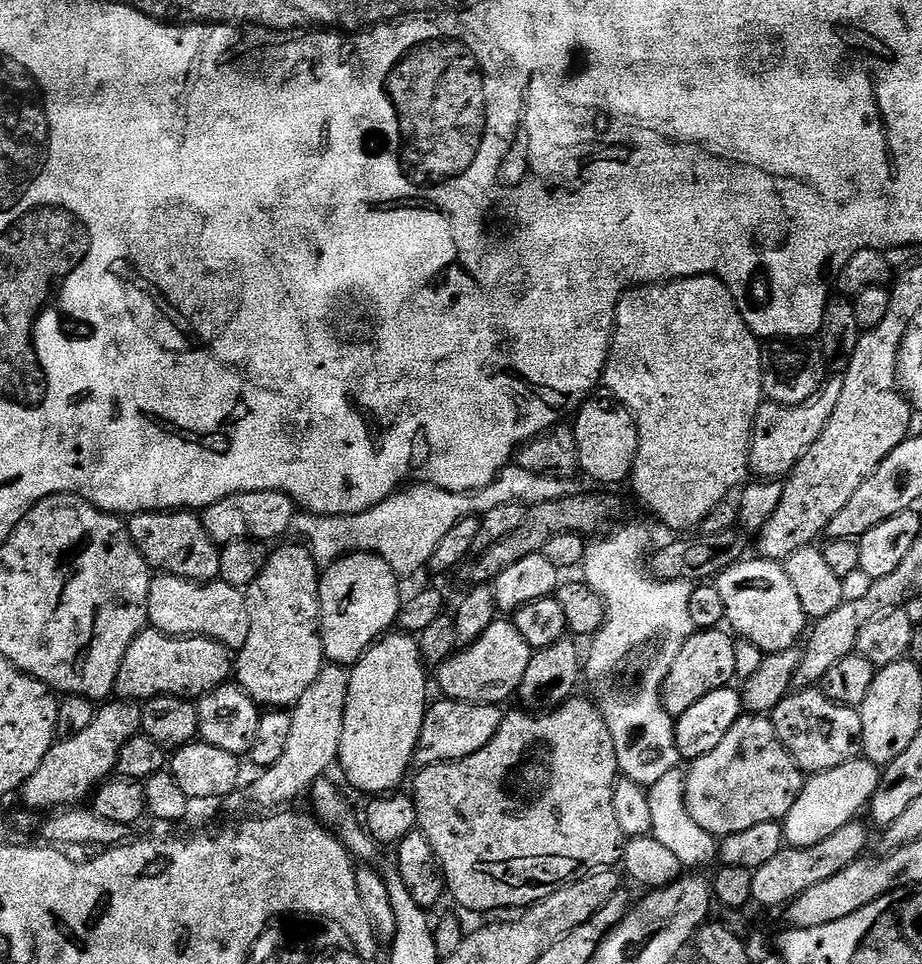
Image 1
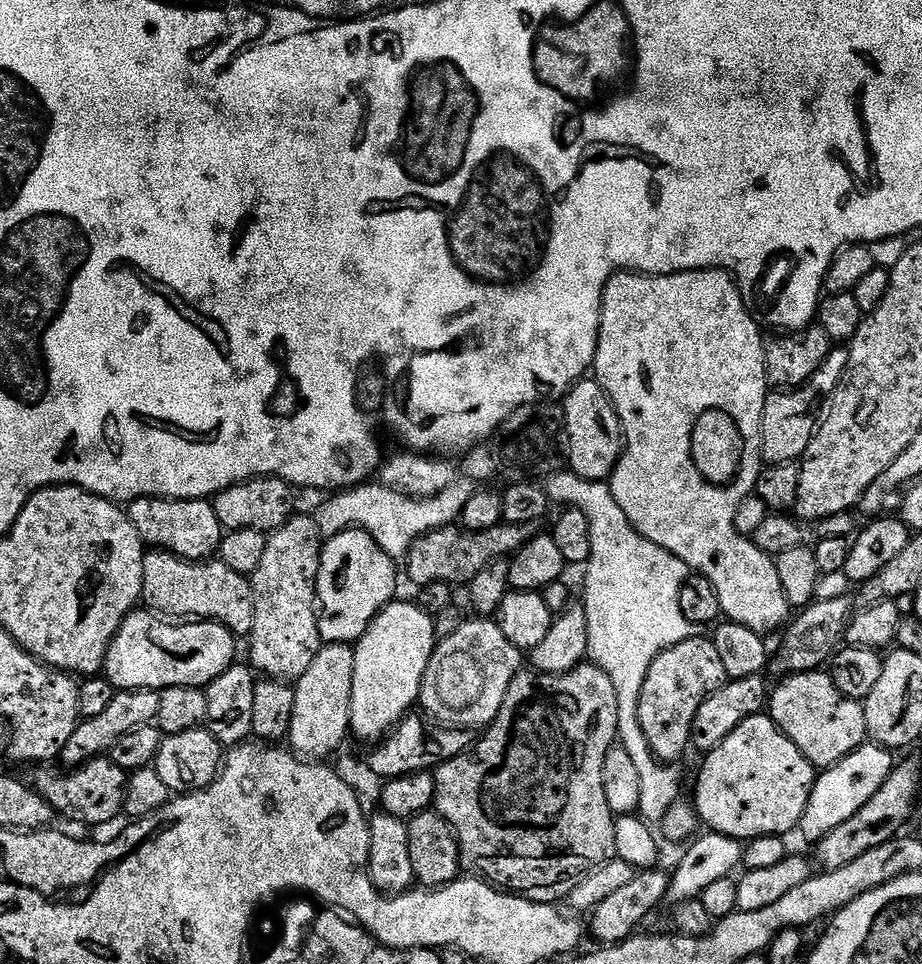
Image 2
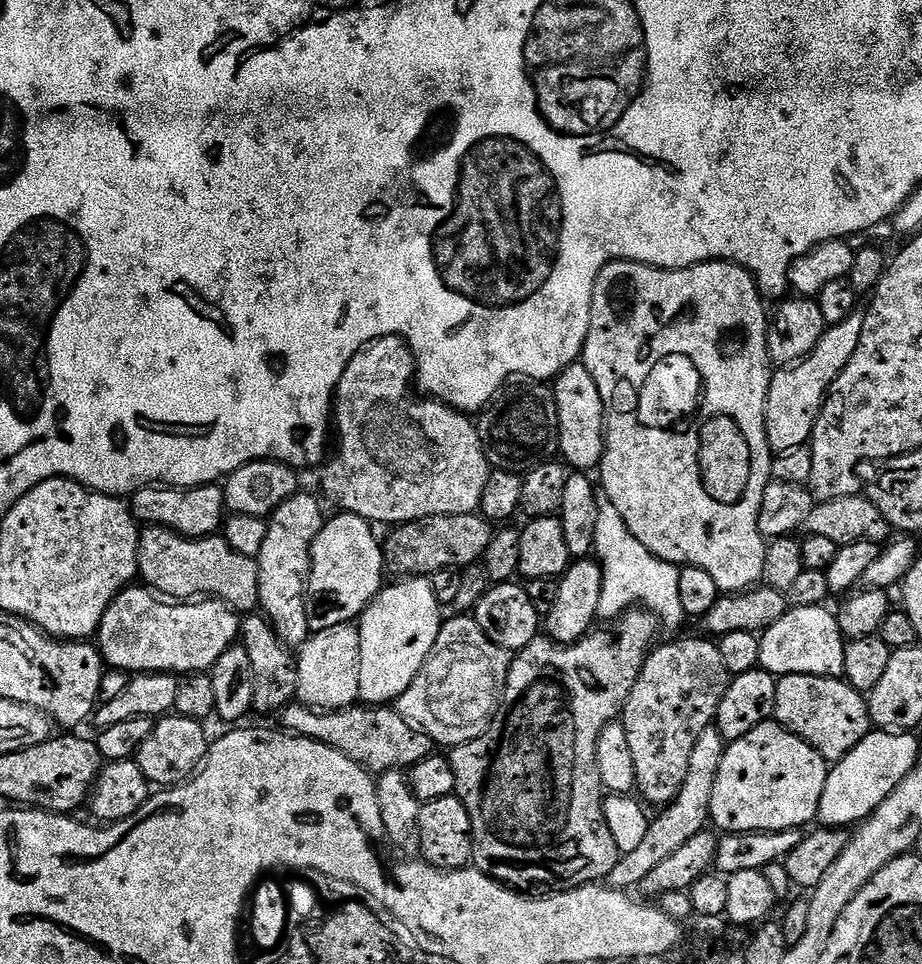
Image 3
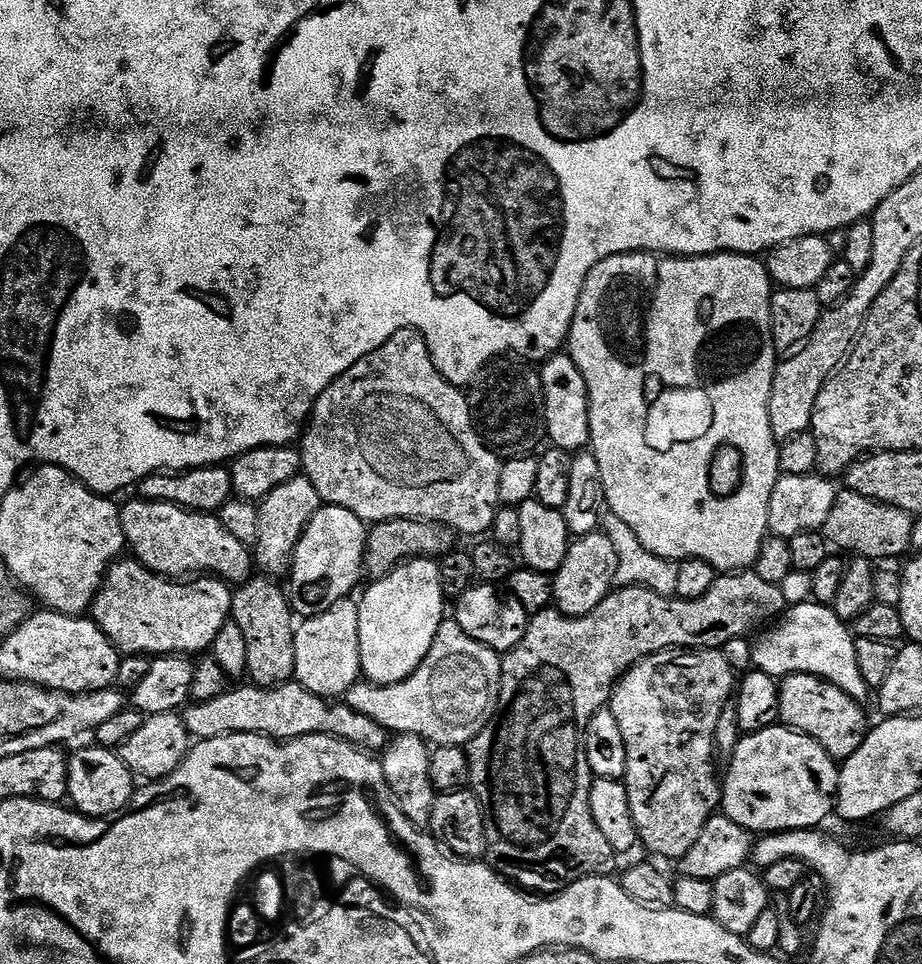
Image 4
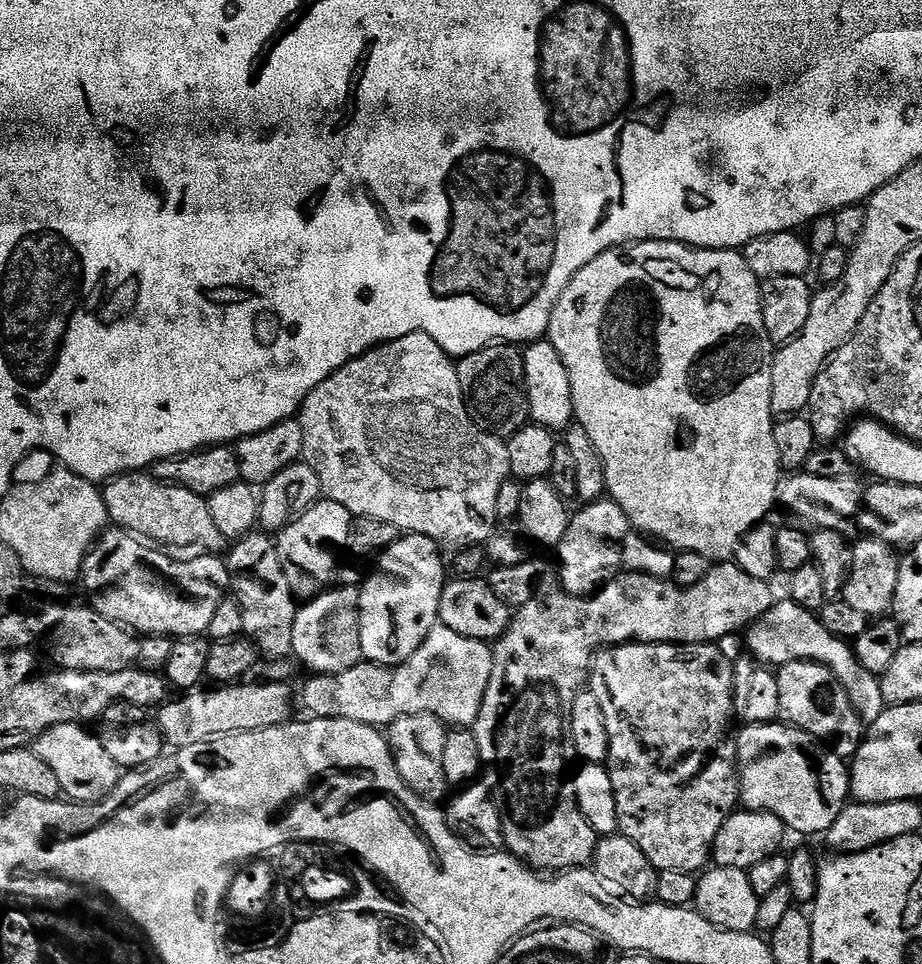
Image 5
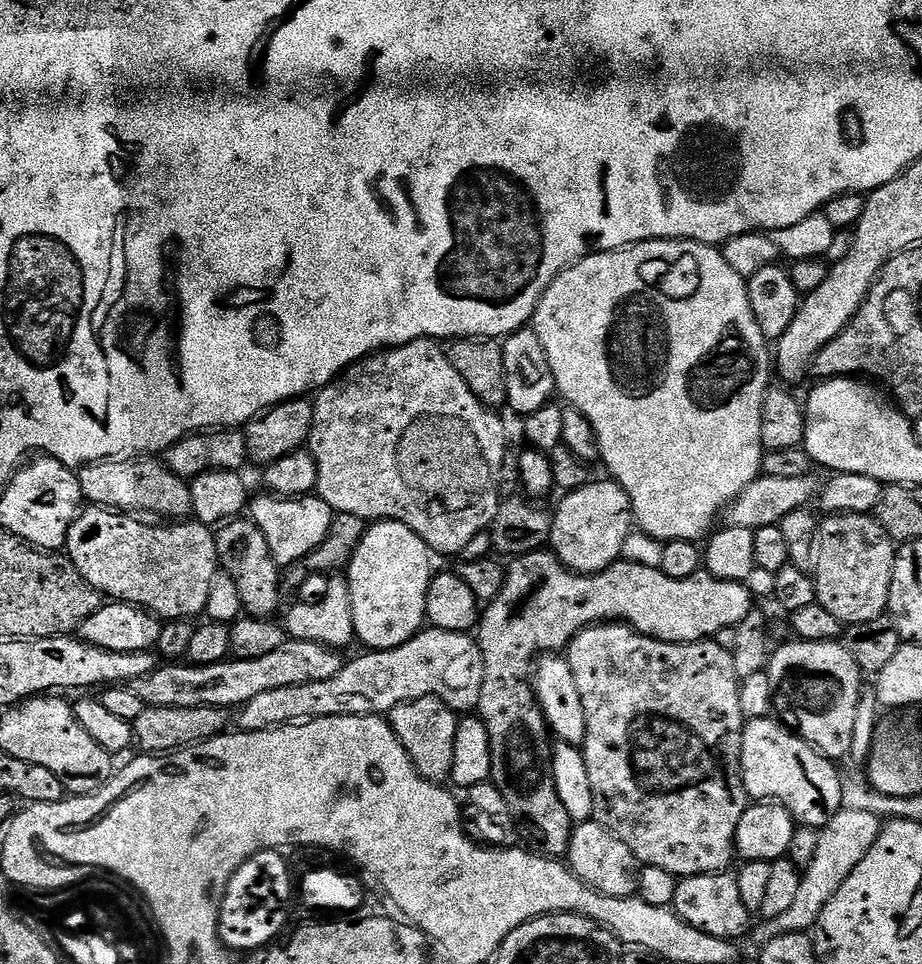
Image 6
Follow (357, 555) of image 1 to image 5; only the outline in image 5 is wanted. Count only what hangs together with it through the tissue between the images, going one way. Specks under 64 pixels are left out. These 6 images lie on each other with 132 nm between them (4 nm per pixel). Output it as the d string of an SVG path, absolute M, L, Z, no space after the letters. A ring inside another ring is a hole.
M321 499L310 510L306 510L290 526L281 528L275 537L278 558L282 562L282 570L286 570L286 582L290 582L290 590L296 595L297 601L307 602L320 595L333 583L336 576L336 559L340 551L349 547L352 538L352 526L354 517L346 506L338 506L338 502Z

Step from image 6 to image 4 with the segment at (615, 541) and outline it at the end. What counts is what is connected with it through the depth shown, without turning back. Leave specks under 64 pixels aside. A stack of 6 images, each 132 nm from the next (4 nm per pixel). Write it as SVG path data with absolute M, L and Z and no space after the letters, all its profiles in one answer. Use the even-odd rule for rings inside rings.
M597 530L577 536L569 543L568 553L562 566L556 573L552 585L554 586L555 607L567 616L585 616L590 610L597 608L614 590L616 571L618 570L618 552L614 550L614 542L608 533Z

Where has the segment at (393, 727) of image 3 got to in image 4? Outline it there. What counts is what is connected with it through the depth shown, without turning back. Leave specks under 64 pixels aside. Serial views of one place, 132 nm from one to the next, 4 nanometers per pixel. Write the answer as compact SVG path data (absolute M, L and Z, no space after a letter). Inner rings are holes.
M295 682L277 688L233 687L218 698L201 704L192 702L183 709L186 730L197 741L238 734L270 736L274 740L293 740L303 736L333 736L369 754L383 753L390 743L390 734L374 718L358 714L347 702L333 702L314 694Z

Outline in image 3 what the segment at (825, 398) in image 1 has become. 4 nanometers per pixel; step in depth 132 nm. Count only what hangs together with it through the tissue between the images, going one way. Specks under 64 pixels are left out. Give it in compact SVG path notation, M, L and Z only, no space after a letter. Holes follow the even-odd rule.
M860 310L850 314L846 322L827 325L822 338L818 338L818 346L814 346L809 356L794 365L773 371L764 403L764 429L773 453L794 450L811 441L824 396L838 374L846 370L850 358L854 358L854 350L858 350L858 338L862 338L863 325L864 312Z

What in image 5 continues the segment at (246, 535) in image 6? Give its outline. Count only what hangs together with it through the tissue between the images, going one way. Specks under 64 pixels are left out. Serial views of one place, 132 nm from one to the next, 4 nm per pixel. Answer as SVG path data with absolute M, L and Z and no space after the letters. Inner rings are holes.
M257 530L235 541L231 548L226 563L231 595L240 603L242 610L243 635L255 644L265 661L289 659L294 646L294 618L298 601L290 590L290 582L286 582L286 570L282 570L275 539Z

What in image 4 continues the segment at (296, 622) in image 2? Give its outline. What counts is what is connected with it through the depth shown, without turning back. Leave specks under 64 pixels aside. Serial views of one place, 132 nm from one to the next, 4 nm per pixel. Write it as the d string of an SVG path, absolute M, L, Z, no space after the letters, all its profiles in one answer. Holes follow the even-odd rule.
M301 474L290 482L282 482L278 490L270 490L266 498L258 504L258 538L254 545L254 564L265 577L280 578L292 567L292 555L296 553L298 542L314 514L322 506L318 490Z

